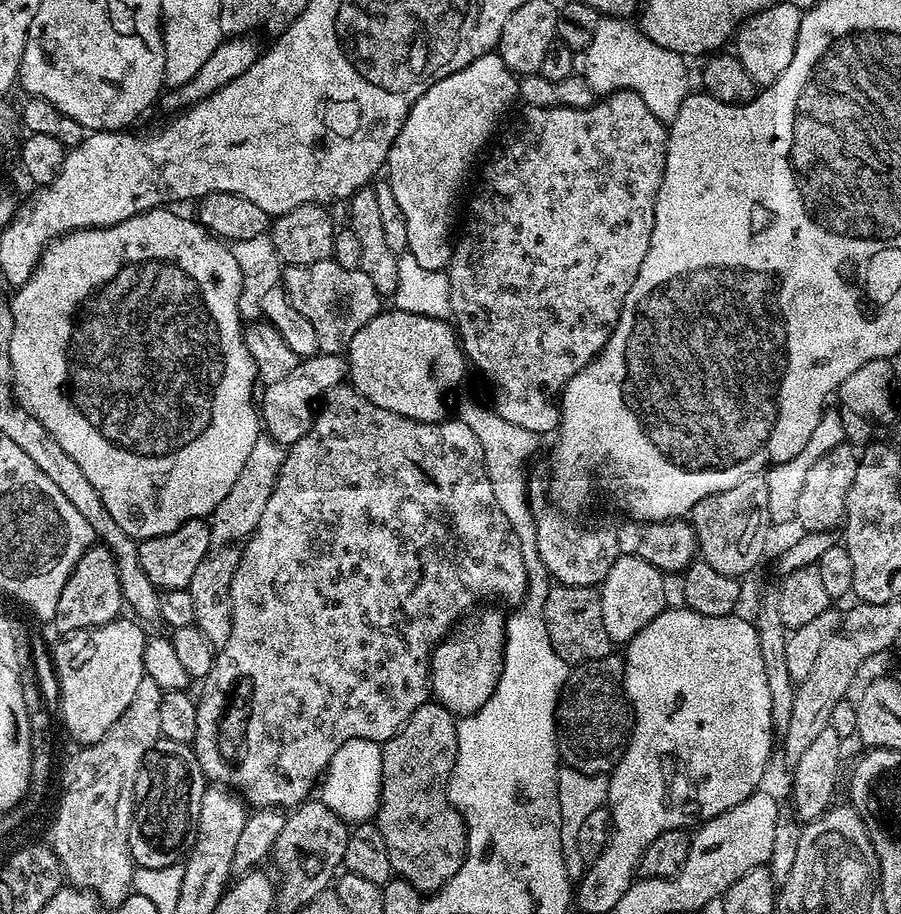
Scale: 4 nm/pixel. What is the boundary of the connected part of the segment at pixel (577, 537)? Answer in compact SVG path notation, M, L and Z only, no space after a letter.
M533 487L530 492L530 505L536 518L536 533L538 534L538 554L542 554L542 562L549 577L556 584L566 586L600 586L607 574L610 573L611 564L619 556L636 555L638 558L650 562L663 574L683 573L684 569L691 566L697 559L696 532L692 529L687 519L679 520L634 520L631 518L619 518L620 520L604 520L601 524L588 524L583 528L578 521L572 520L569 513L559 507L544 508L544 492L540 488Z

